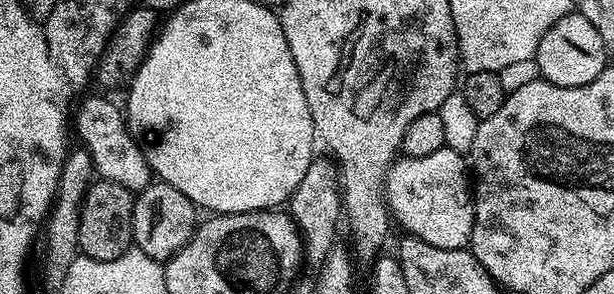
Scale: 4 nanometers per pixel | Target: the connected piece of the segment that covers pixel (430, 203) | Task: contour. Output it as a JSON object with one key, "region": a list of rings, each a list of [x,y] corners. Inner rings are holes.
{"region":[[[448,148],[432,151],[432,155],[423,157],[399,156],[386,173],[386,204],[390,206],[393,220],[397,224],[399,221],[409,236],[424,239],[424,243],[432,243],[432,247],[441,249],[467,248],[474,222],[474,199],[467,158]]]}

